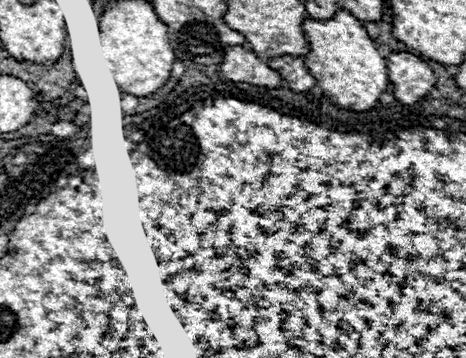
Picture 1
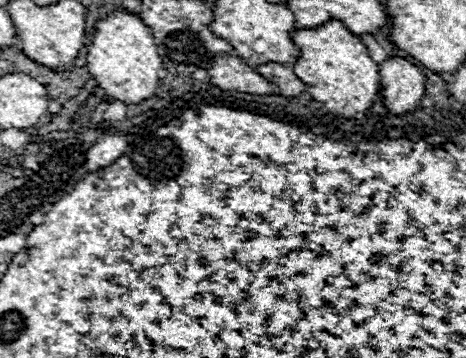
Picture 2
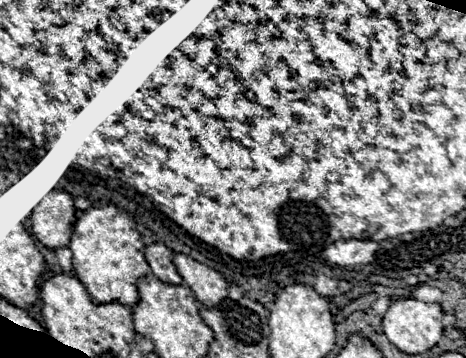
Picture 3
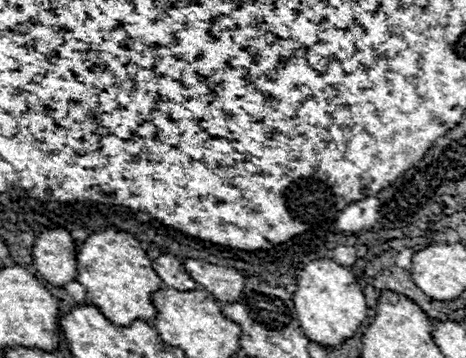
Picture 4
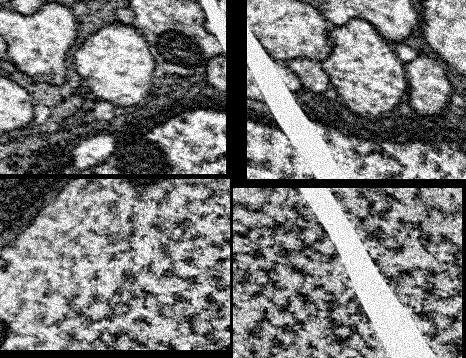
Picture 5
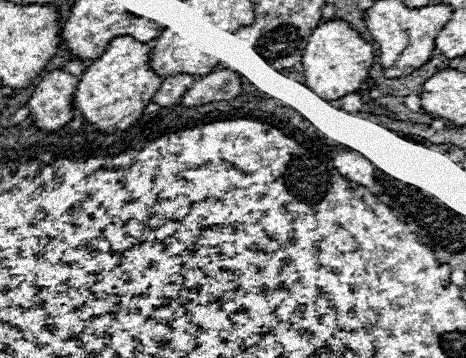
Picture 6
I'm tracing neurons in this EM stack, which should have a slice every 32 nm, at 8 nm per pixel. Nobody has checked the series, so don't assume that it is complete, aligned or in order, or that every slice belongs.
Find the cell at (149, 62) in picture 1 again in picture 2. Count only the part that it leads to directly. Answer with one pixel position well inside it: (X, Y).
(124, 58)

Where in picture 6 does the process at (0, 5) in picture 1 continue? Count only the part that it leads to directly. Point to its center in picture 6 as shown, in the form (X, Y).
(404, 37)

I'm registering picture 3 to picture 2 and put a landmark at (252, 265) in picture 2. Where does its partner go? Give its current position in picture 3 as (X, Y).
(251, 98)

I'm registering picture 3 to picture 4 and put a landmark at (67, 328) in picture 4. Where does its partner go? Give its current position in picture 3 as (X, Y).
(43, 287)

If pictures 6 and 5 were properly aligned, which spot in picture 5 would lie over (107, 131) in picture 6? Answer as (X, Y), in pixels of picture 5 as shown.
(376, 119)

